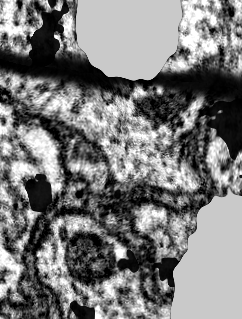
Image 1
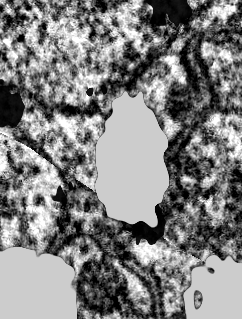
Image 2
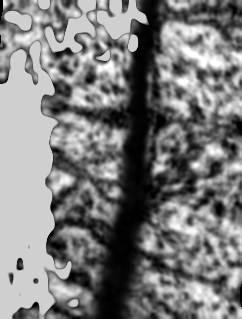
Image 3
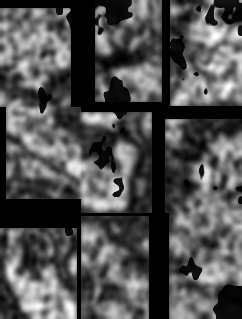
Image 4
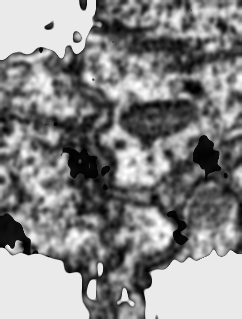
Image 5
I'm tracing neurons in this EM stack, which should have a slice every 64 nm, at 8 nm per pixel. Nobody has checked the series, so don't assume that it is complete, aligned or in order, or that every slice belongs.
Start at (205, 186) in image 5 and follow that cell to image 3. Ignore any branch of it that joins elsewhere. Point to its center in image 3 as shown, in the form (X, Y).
(83, 280)

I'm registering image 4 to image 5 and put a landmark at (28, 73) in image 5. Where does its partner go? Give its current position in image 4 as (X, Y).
(223, 61)

